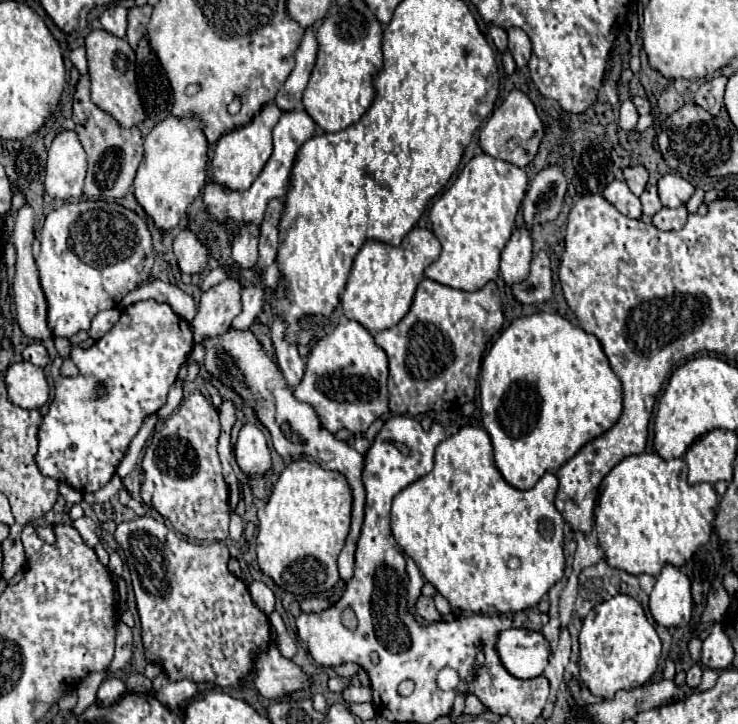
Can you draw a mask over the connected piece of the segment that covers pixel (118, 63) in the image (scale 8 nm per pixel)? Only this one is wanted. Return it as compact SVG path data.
M95 29L85 37L87 47L87 59L89 59L89 75L91 75L91 101L103 109L105 113L111 113L123 129L131 129L147 119L147 113L143 109L143 101L139 97L137 89L137 77L135 77L135 51L127 45L125 39L119 39L103 29Z

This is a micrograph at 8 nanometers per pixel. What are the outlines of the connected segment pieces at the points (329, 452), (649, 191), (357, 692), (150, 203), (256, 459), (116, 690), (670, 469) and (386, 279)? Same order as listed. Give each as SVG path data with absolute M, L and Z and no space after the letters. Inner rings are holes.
M229 327L219 337L207 337L203 339L205 347L205 359L203 367L205 371L221 381L225 387L239 393L239 397L245 401L247 407L251 407L259 419L259 423L271 433L271 441L275 451L281 457L309 457L315 459L323 469L335 469L343 473L353 489L353 521L351 531L347 537L347 543L339 555L339 575L343 581L349 581L353 575L353 555L355 545L361 533L363 525L363 507L365 507L365 487L361 481L363 475L363 455L359 455L353 447L349 447L345 441L335 439L327 429L323 429L315 409L311 405L295 399L293 391L287 387L287 381L283 381L283 373L279 373L279 367L275 359L265 351L261 341L249 331L241 331L235 327Z
M655 185L653 187L647 187L643 191L641 203L643 203L643 215L647 215L647 217L653 217L663 207L661 201L659 201L659 193L657 193L657 187Z
M347 687L343 691L347 703L371 703L371 689L369 687Z
M169 115L145 137L145 155L133 181L133 193L159 231L167 233L187 217L187 207L201 193L207 179L207 153L207 141L197 119L177 119Z
M243 425L235 445L235 459L241 471L249 477L265 475L271 469L271 451L261 429L255 425Z
M107 677L97 691L97 703L107 707L107 705L119 701L125 695L125 691L127 691L125 683L119 677Z
M639 453L625 457L601 481L599 499L595 507L595 531L599 537L599 545L605 551L605 559L611 567L623 569L631 575L647 573L657 577L665 563L681 567L701 545L709 541L717 505L717 493L709 483L687 483L687 463L683 459L667 461L657 453Z
M415 227L405 235L399 247L391 247L379 241L367 241L353 261L353 269L341 295L343 313L347 319L359 321L367 331L377 333L395 327L409 311L417 285L423 281L423 271L441 253L441 243L429 229Z

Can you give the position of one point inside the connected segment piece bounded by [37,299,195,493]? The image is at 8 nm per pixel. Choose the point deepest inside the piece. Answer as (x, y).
(125, 377)

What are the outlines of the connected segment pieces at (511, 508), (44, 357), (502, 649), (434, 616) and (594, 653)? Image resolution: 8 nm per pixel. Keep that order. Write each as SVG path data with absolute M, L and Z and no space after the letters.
M463 427L457 435L451 435L449 439L441 441L435 449L435 467L429 475L417 479L415 483L407 485L403 491L399 491L393 499L393 507L391 507L391 529L393 535L397 539L397 543L401 545L401 549L417 563L419 571L423 573L423 577L449 601L451 609L459 609L459 611L469 611L469 613L515 613L515 611L525 611L525 609L533 609L539 605L539 601L543 599L543 595L563 577L563 569L565 569L565 557L563 557L563 517L559 515L559 511L555 509L555 493L557 493L557 477L553 473L545 473L537 485L533 489L527 491L519 491L515 487L511 487L503 475L499 473L495 459L493 459L493 445L491 439L487 435L485 429L479 427Z
M31 343L23 351L23 359L37 365L37 367L45 367L49 363L49 353L43 343Z
M511 627L499 635L497 653L513 677L531 679L543 675L551 649L539 631Z
M421 595L421 597L417 599L417 603L415 603L415 615L423 617L423 619L427 619L427 621L431 621L431 623L441 619L439 611L437 611L435 605L433 605L433 599L429 599L429 597L425 597L425 595Z
M619 593L587 613L579 633L579 649L581 681L593 695L613 699L617 691L641 687L653 677L661 657L661 639L647 621L641 603Z

